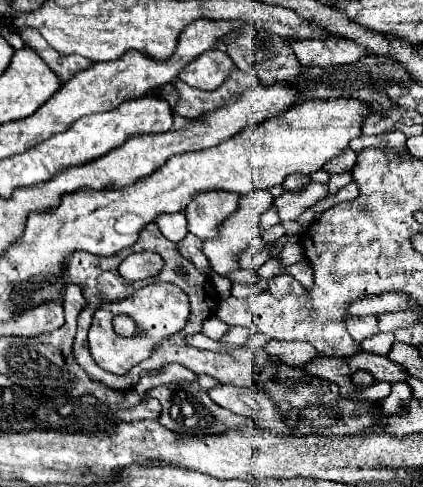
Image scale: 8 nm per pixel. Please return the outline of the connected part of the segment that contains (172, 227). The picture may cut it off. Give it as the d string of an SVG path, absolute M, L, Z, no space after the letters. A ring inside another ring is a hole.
M183 212L162 214L155 222L162 234L172 242L178 243L188 233L187 220Z

